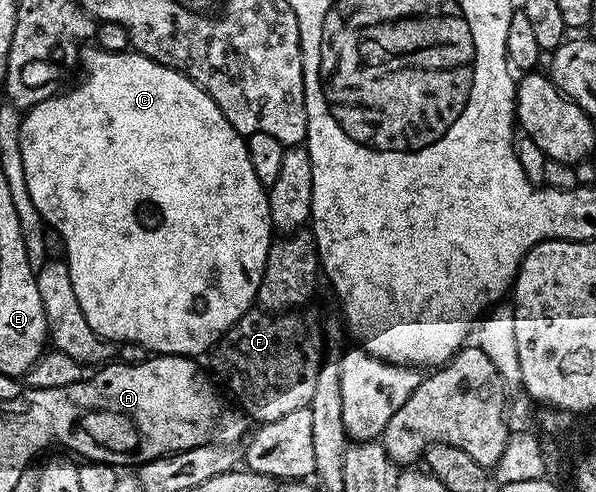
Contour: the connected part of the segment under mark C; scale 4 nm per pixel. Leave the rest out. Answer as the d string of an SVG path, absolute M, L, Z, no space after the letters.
M87 45L81 51L81 67L82 63L87 72L72 91L64 90L51 99L41 101L22 116L19 144L29 197L33 197L33 205L37 205L37 213L41 213L44 224L63 239L69 278L77 302L100 338L115 345L136 343L155 355L199 357L202 351L203 354L210 352L223 332L229 330L246 311L252 310L256 302L267 250L273 242L268 188L263 187L261 181L257 181L257 173L253 173L246 138L229 125L213 97L206 95L189 77L140 55L134 49L109 53L100 47Z

